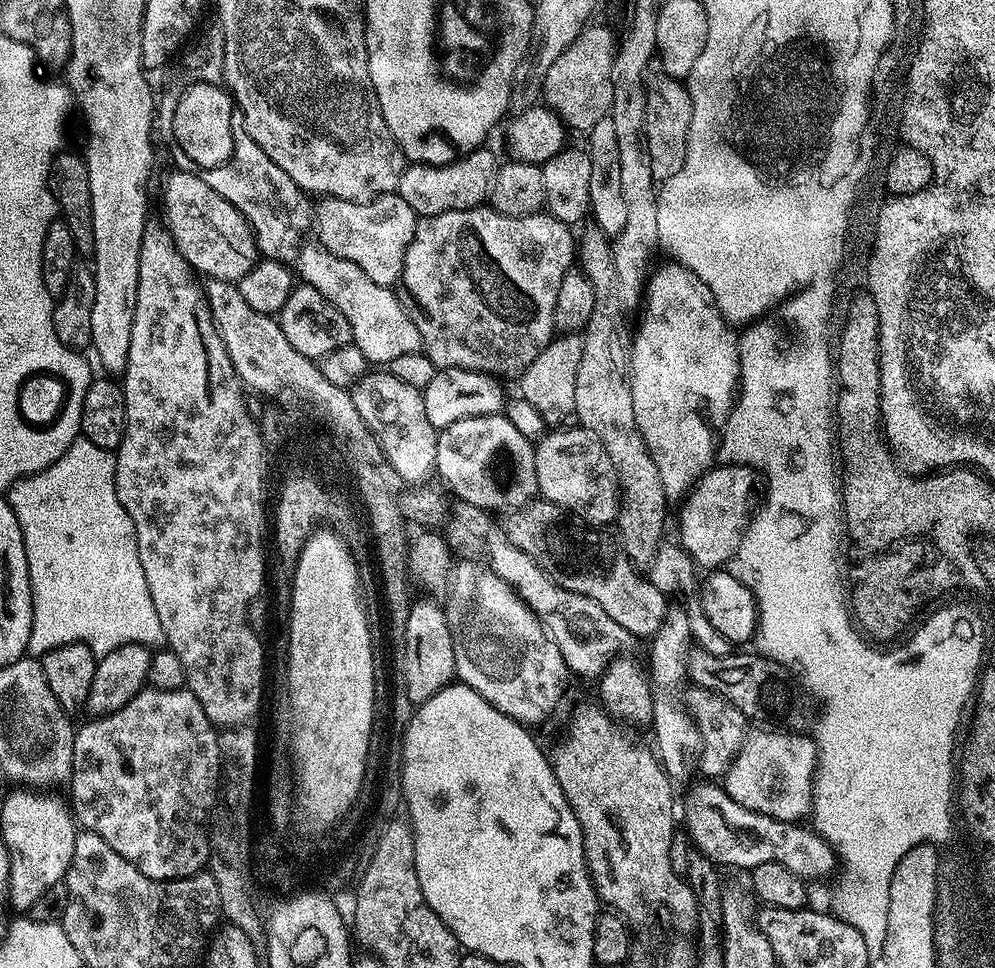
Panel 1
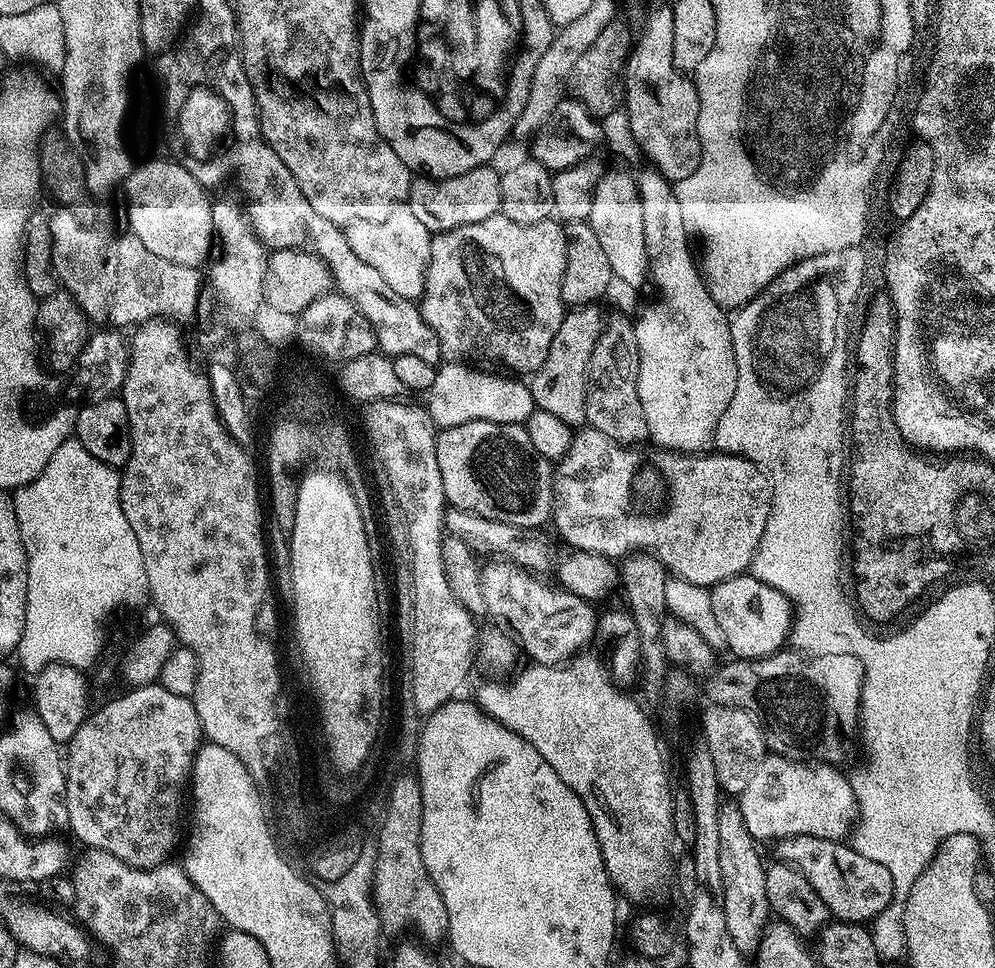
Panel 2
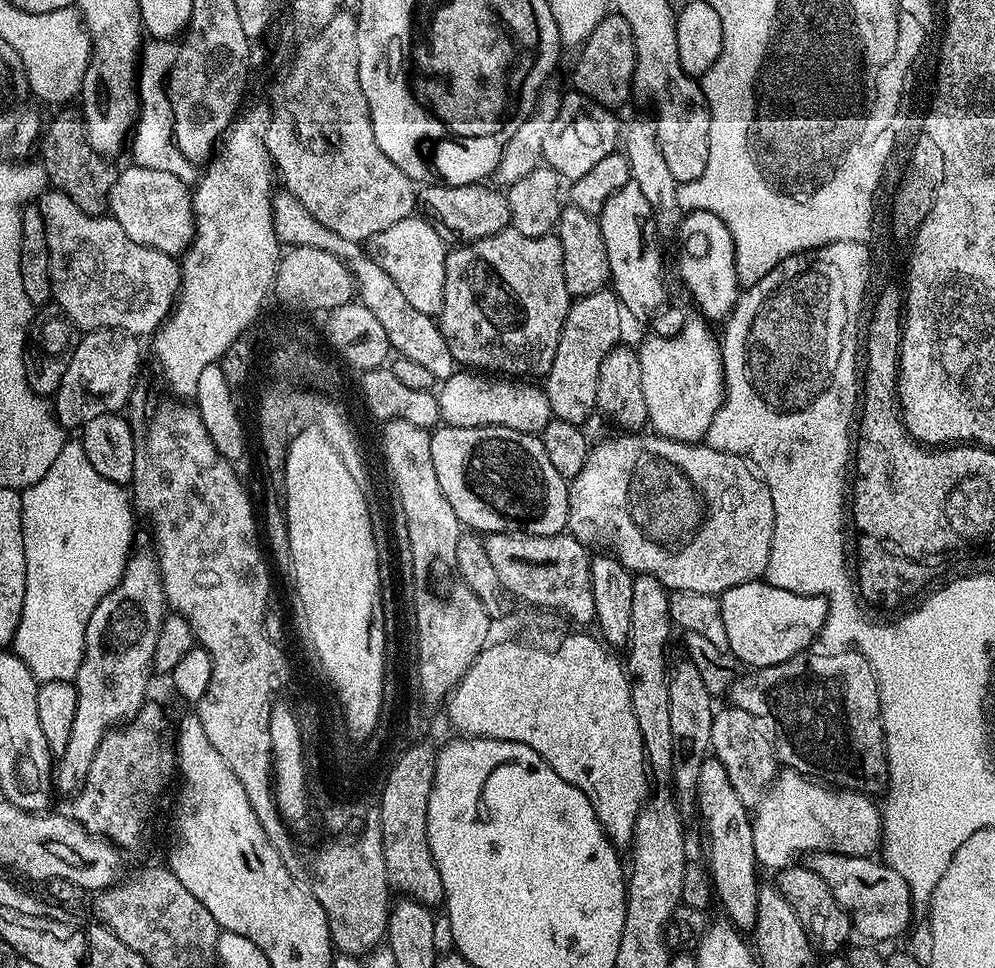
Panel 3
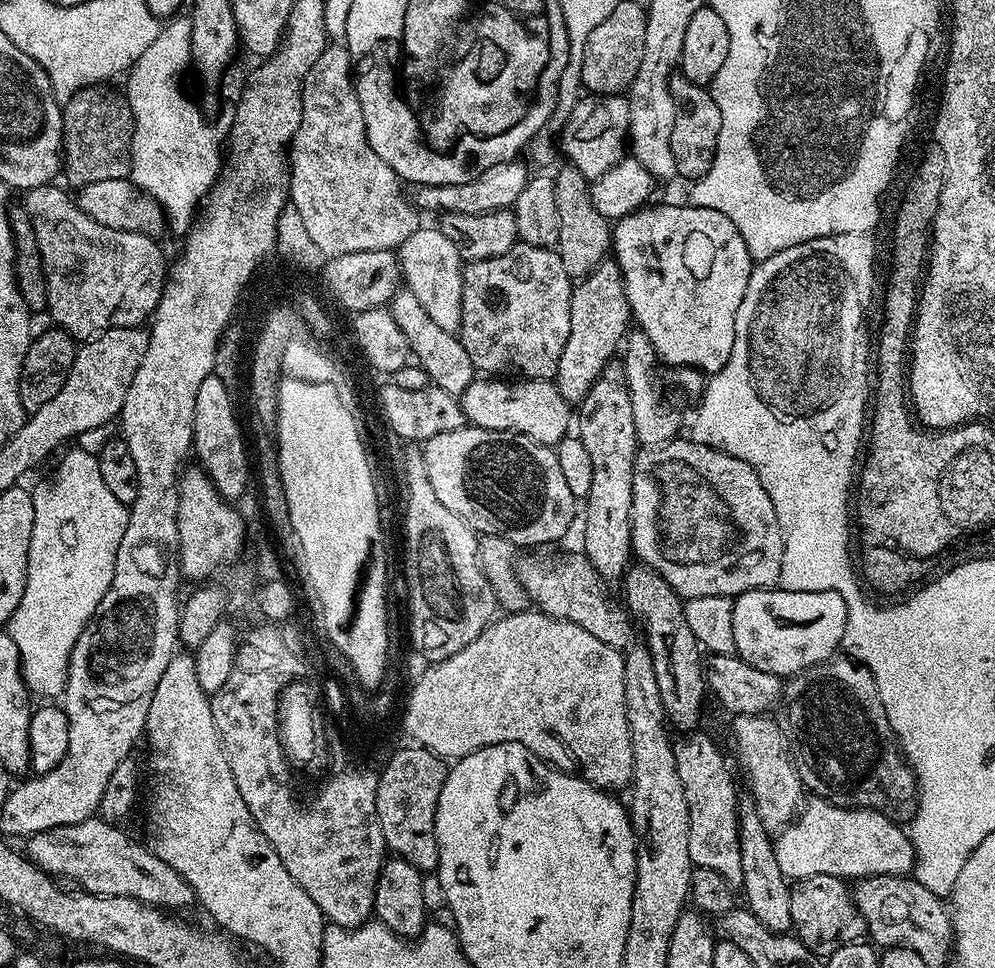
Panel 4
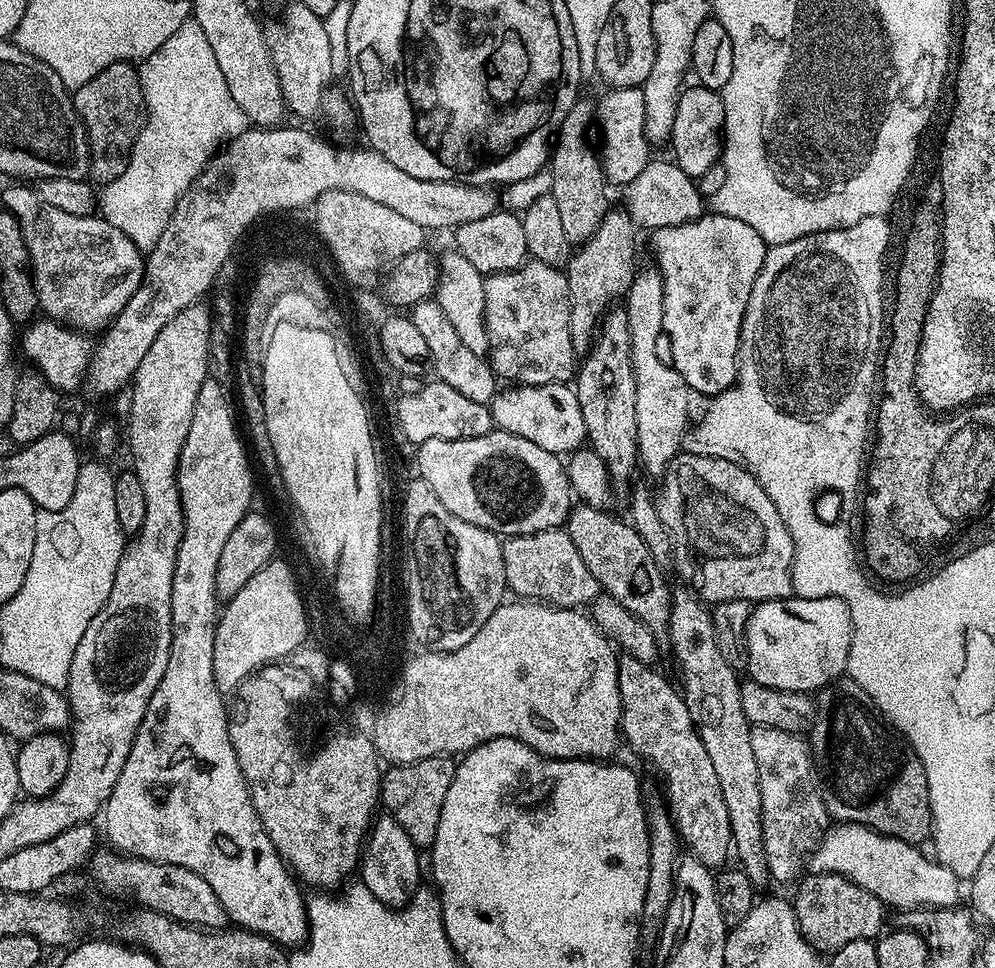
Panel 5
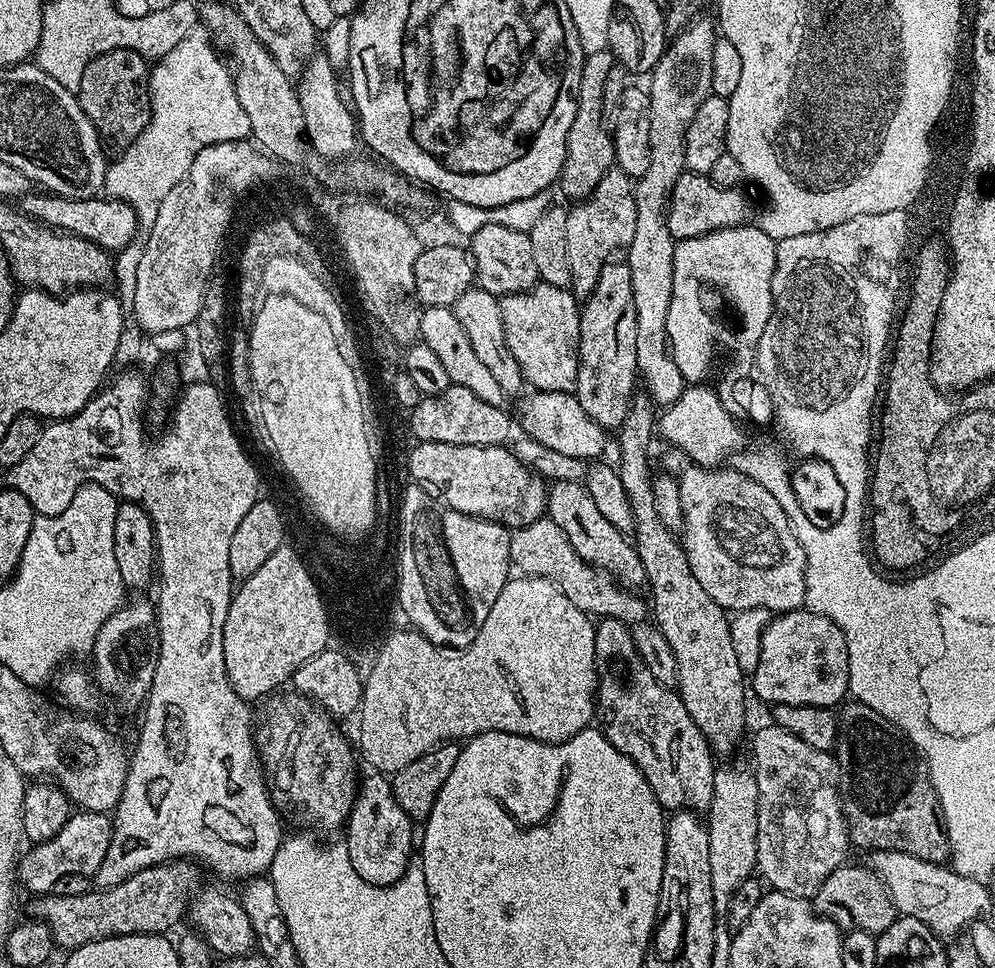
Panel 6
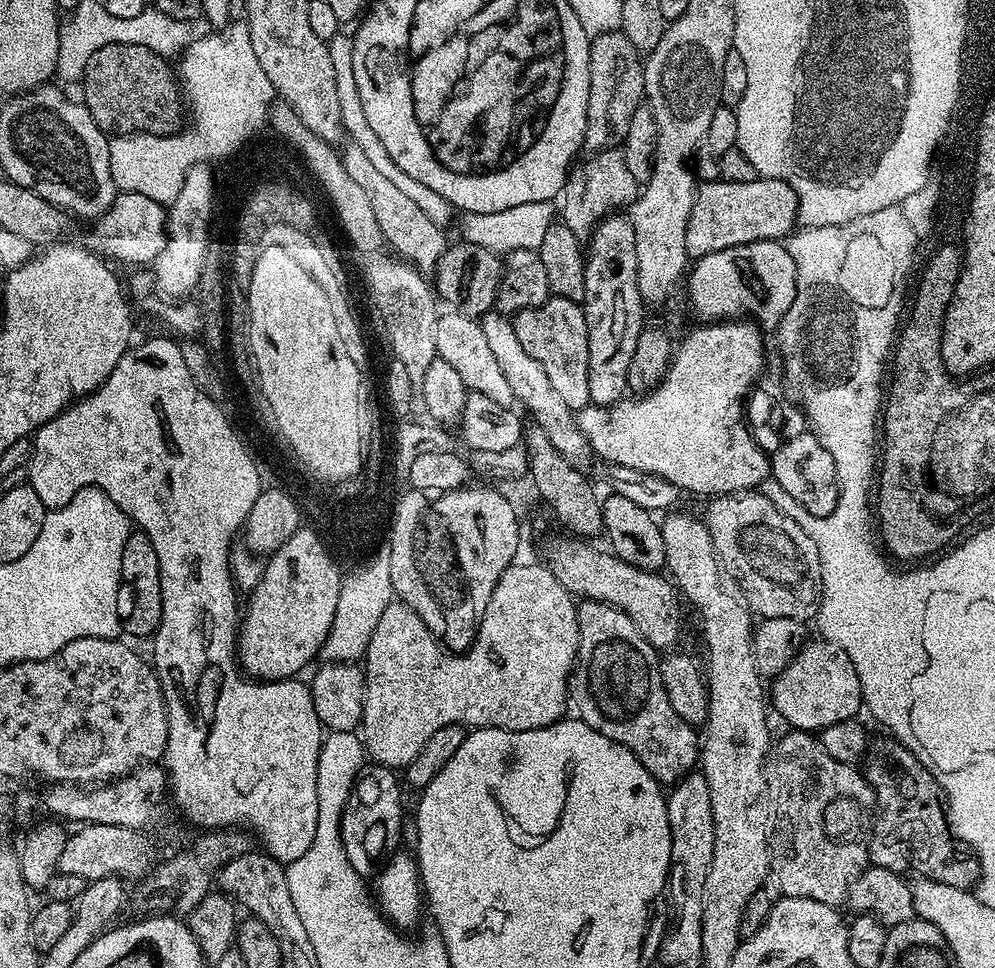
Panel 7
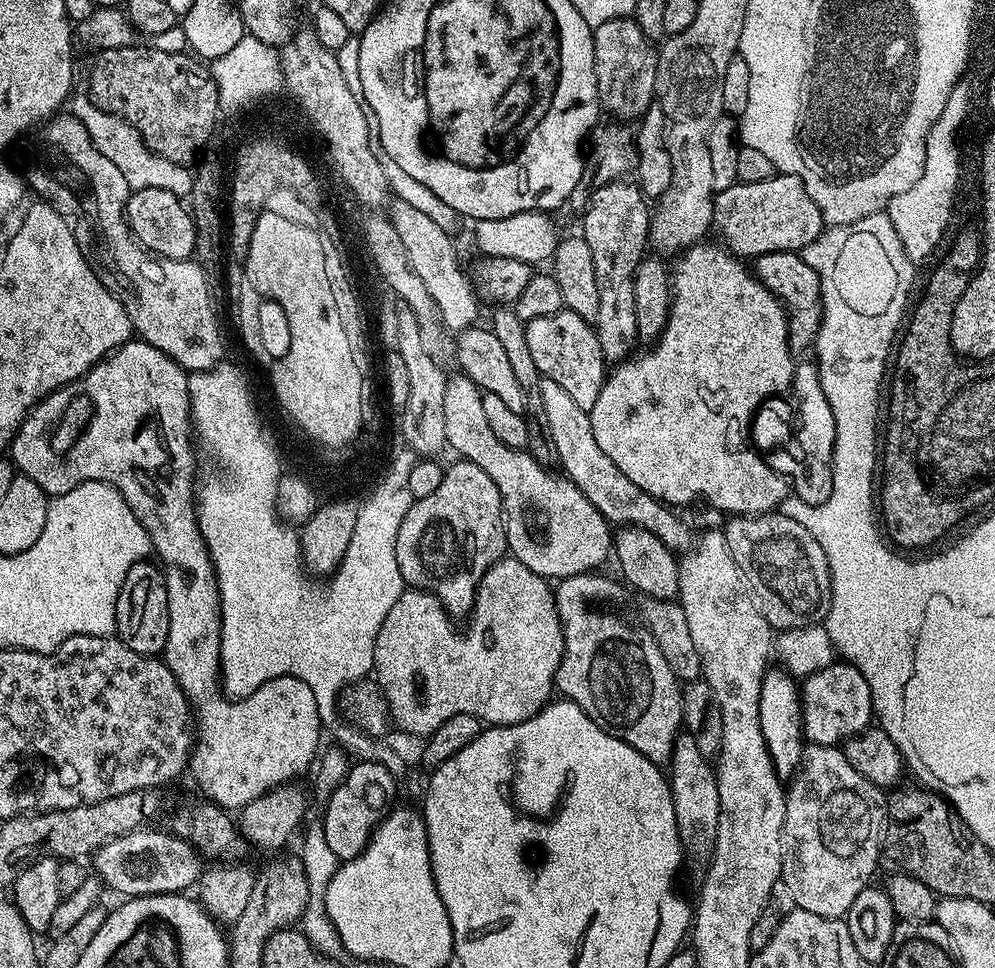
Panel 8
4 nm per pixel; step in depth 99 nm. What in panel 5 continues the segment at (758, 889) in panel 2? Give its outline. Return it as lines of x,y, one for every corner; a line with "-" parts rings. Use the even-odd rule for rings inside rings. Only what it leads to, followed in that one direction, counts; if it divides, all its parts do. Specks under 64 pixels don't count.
621,655
617,668
623,739
626,744
628,740
638,755
652,760
657,774
664,776
664,792
668,795
666,807
687,851
708,868
723,869
734,852
730,814
726,814
718,774
714,774
706,746
702,746
702,738
698,738
698,730
690,718
690,710
686,710
681,689
673,681
672,685
662,673
655,672
657,669
653,665
638,662
633,656

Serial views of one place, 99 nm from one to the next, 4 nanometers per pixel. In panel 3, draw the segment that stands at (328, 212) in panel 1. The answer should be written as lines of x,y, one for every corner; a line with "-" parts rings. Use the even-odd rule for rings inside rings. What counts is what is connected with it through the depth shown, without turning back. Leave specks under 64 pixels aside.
413,214
402,218
402,222
394,222
394,226
382,230
370,241
371,255
382,266
382,270
394,278
398,290
402,290
410,306
414,306
414,310
422,310
422,314
430,317
439,313
444,297
448,252
444,248
443,239
445,237
440,229
431,220

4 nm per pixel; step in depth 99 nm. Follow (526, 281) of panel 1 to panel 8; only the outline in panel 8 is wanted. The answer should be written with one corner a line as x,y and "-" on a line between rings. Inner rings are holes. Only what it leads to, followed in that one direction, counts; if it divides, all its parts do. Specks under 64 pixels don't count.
562,310
558,314
548,314
546,318
529,320
524,328
530,355
541,377
558,382
558,386
562,386
562,390
566,390
566,394
582,406
582,410
591,413
606,379
606,361
595,327
589,321
578,318
578,314

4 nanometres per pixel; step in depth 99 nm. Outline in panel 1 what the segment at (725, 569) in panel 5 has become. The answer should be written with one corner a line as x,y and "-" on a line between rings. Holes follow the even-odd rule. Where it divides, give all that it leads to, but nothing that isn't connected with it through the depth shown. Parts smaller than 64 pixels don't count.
558,428
545,431
543,439
536,445
534,470
538,470
539,495
551,504
556,504
565,512
571,514
577,521
588,526
608,526
617,519
622,493
620,482
616,478
614,462
610,462
610,454
606,454
606,446
593,434
589,428
-
743,464
713,466
683,497
678,542
701,569
716,570
727,565
738,550
758,504
756,476
753,469
745,468

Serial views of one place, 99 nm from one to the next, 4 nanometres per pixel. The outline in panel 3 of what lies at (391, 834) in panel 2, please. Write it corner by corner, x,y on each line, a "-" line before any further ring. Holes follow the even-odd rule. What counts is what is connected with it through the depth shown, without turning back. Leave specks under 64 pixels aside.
421,744
411,745
381,794
381,834
388,883
395,891
397,888
400,894
425,906
439,905
444,898
442,878
428,841
428,803
435,769
434,753

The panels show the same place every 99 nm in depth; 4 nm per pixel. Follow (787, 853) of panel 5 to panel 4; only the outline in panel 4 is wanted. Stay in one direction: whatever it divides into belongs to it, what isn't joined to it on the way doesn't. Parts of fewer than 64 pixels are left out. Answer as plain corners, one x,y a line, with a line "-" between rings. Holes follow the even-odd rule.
768,714
732,716
730,722
736,760
744,771
745,782
748,783
747,795
754,798
756,813
758,818
762,818
762,826
766,826
768,832
775,834
795,820
805,799
806,789
800,783
800,775
796,773
796,765
790,755
781,725
777,721
775,724
772,718

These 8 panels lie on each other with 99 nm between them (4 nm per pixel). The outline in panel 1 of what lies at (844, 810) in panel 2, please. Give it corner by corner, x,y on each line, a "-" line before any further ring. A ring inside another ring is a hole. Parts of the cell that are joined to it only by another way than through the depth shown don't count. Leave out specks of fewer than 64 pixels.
760,730
756,737
753,735
724,773
724,791
730,798
734,798
734,802
770,818
803,821
812,810
818,753
815,739
811,735
800,735
804,734
789,734
784,730

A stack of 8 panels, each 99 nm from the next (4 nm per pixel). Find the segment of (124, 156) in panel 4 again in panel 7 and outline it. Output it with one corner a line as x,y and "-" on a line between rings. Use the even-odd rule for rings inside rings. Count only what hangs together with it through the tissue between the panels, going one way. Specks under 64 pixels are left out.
105,42
90,54
82,77
82,103
105,134
145,132
170,136
181,131
182,88
177,73
165,57
141,44

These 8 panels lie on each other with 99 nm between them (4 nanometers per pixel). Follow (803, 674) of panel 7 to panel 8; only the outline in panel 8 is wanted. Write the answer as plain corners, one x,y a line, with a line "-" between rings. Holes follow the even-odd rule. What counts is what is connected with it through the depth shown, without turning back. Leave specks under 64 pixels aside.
834,662
814,674
803,677
800,690
800,721
804,723
804,739
808,744
843,745
844,741
865,732
873,723
872,695
866,678
850,663

